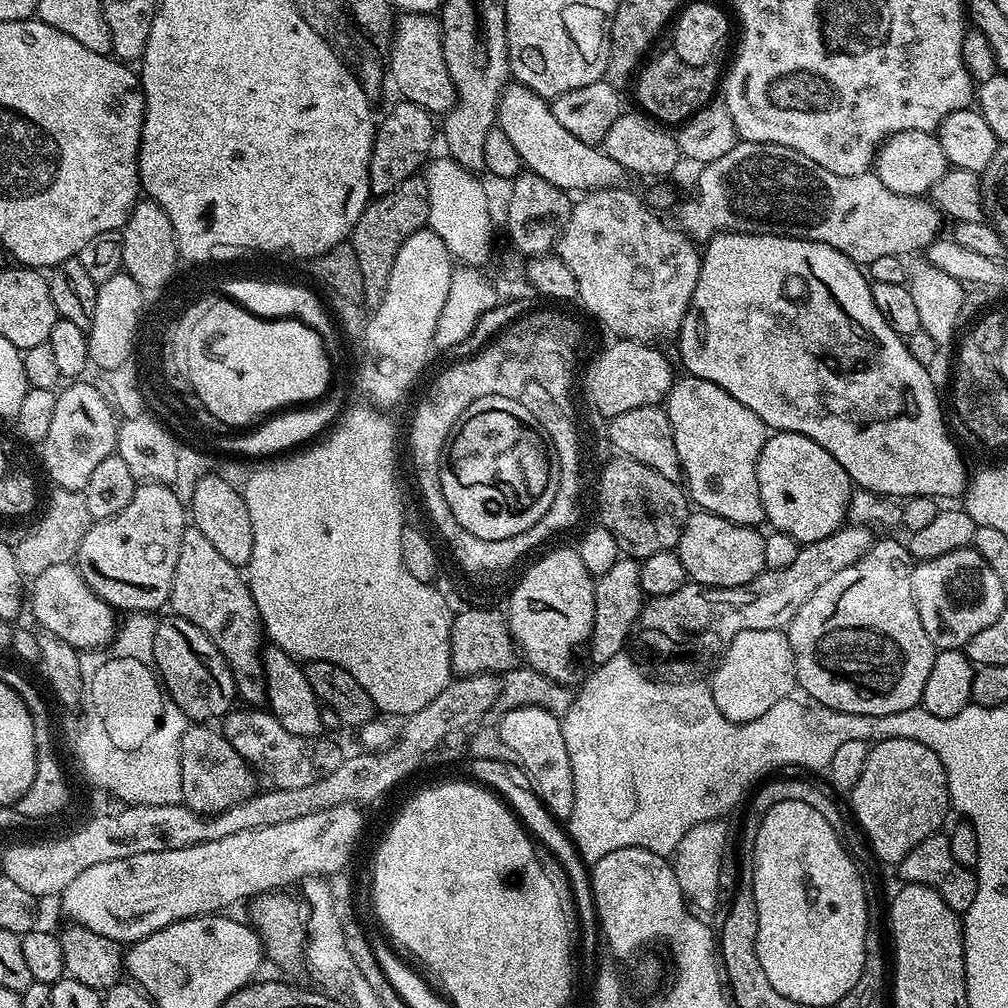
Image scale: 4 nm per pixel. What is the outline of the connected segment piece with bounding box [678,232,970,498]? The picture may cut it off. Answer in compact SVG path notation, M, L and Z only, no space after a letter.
M717 232L715 236L711 236L703 245L702 255L700 257L698 286L694 286L694 294L690 298L690 306L686 310L686 318L682 322L682 326L678 333L678 341L679 340L680 360L684 363L683 371L687 373L687 375L706 378L710 382L722 386L722 390L726 390L734 398L738 398L738 402L742 402L742 406L746 406L746 410L754 410L754 414L758 414L758 418L762 418L762 422L767 424L769 429L775 430L776 432L797 432L806 438L810 438L814 442L818 442L818 446L822 446L830 454L834 454L834 458L838 458L838 466L842 466L842 470L846 470L846 474L851 478L853 485L855 485L857 489L866 492L874 492L881 498L907 498L910 496L941 498L940 496L956 495L956 497L959 497L961 493L967 489L968 481L970 479L970 468L967 468L967 466L964 465L964 456L960 453L959 446L952 441L952 436L948 433L947 426L944 425L944 412L940 409L940 396L936 393L936 384L932 381L931 374L928 373L931 371L929 371L922 362L918 362L918 358L914 358L914 354L910 354L907 339L899 336L886 322L886 318L882 318L878 306L874 306L872 284L870 283L869 277L865 275L857 265L853 264L850 258L846 258L846 254L834 250L834 246L826 246L817 240L799 240L793 236L754 234L753 232Z

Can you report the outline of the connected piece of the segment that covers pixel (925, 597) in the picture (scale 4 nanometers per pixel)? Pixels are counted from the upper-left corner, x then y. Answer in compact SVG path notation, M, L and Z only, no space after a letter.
M973 547L950 550L942 558L919 561L912 570L912 589L922 630L926 630L930 642L940 650L960 650L978 630L986 630L1006 606L1004 580L1001 573L990 570L990 562Z

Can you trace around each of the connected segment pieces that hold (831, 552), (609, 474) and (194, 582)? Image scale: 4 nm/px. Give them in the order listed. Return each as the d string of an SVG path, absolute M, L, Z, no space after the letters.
M851 522L845 523L834 534L830 534L830 538L818 538L818 542L803 545L798 558L794 558L794 562L790 562L790 566L782 566L782 570L767 569L750 582L746 582L741 588L705 588L702 584L689 582L681 586L674 594L651 597L640 612L639 627L643 631L665 630L669 636L674 637L677 637L677 628L680 628L681 632L685 634L689 632L708 634L716 642L717 640L730 641L742 630L787 629L794 614L798 614L802 602L806 602L806 598L810 598L810 594L814 594L814 590L818 590L818 586L822 586L822 582L834 578L834 574L838 574L838 570L846 570L846 566L854 566L854 562L858 562L858 558L862 558L870 551L874 543L872 532L871 527L857 526Z
M615 459L600 472L600 489L596 492L599 523L614 534L621 553L637 562L650 558L650 554L673 551L690 515L690 500L685 489L675 480L662 478L658 470L642 462Z
M195 526L185 527L182 534L182 546L178 550L178 566L174 566L168 604L175 615L186 618L186 622L194 622L194 626L202 629L210 642L218 646L232 671L239 699L252 706L259 705L266 696L262 659L266 633L258 606L241 569L226 562L226 558L222 558L222 554L210 546L210 541Z

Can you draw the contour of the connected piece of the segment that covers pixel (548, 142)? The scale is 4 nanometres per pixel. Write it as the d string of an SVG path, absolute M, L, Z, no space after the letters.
M515 82L509 83L500 96L500 105L496 107L496 119L498 127L506 134L506 138L514 142L514 150L518 150L521 165L538 178L546 178L546 182L561 188L566 194L593 192L595 188L615 188L623 181L620 179L625 179L624 168L618 166L614 158L605 156L597 145L587 144L574 138L574 134L570 134L570 130L565 130L558 122L558 118L554 118L551 103L545 97L534 94L534 90L524 88Z

